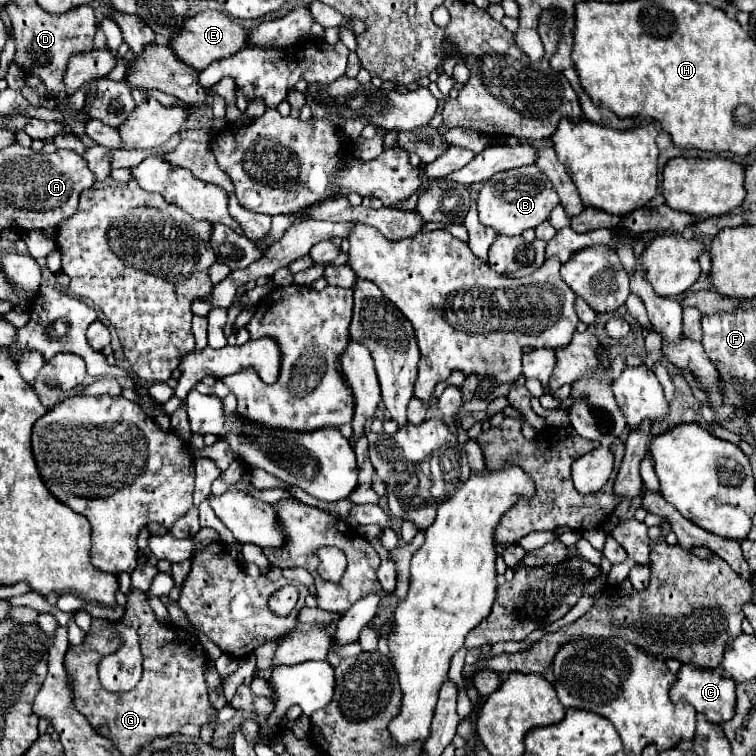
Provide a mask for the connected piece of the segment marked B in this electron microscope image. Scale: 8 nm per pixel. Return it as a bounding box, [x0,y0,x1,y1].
[477,165,559,235]

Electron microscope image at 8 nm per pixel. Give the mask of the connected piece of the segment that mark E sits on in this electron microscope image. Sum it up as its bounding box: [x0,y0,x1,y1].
[171,9,249,69]

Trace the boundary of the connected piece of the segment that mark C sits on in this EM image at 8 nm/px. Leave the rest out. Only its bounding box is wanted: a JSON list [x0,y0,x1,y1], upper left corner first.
[671,665,735,723]

